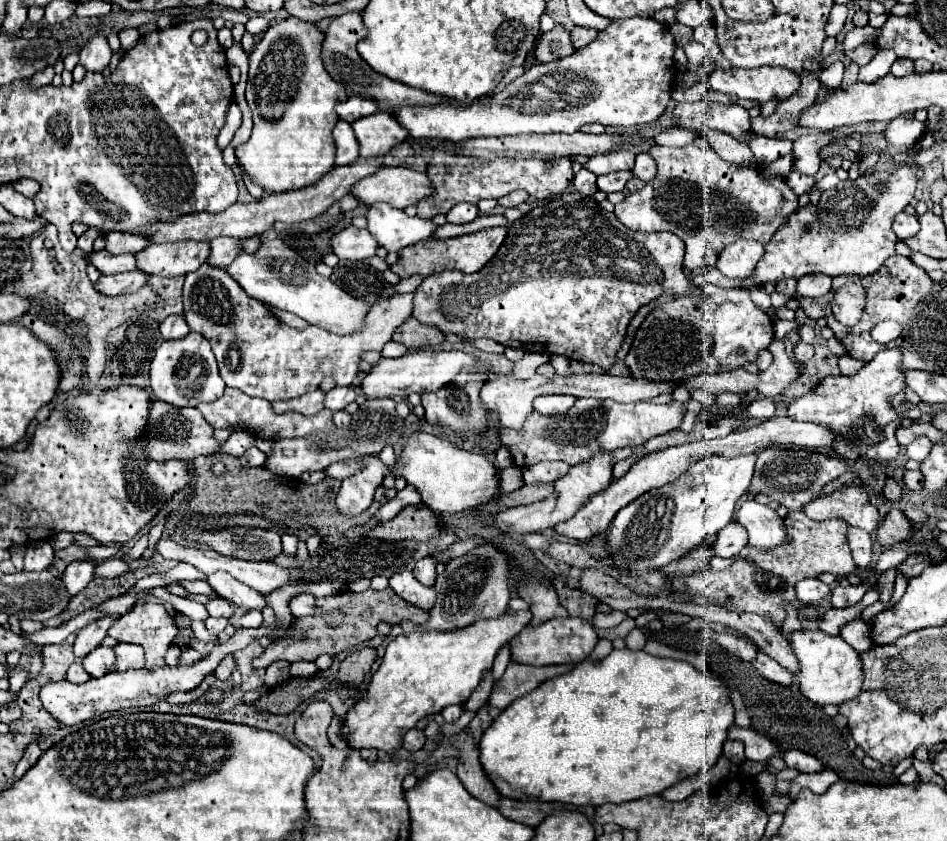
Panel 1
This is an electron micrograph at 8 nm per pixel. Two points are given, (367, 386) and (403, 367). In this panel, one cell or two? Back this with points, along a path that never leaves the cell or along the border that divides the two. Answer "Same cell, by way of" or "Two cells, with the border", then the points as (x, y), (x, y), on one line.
Same cell, by way of (393, 367)

